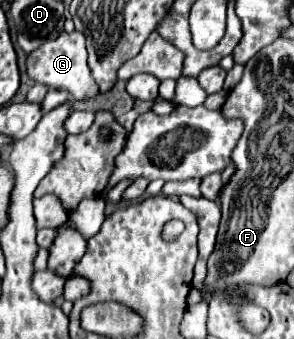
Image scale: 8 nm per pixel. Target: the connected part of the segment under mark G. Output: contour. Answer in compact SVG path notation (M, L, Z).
M80 31L62 33L54 41L48 41L44 45L40 45L36 51L32 51L28 55L28 59L26 59L28 77L38 81L38 83L44 83L48 87L54 87L54 89L66 89L76 101L96 97L98 87L92 79L86 57L88 57L86 55L86 37Z

